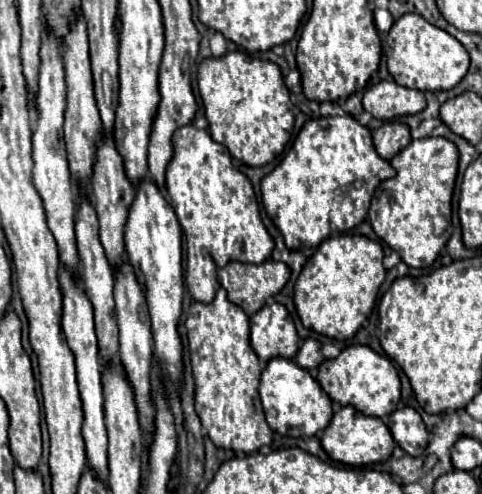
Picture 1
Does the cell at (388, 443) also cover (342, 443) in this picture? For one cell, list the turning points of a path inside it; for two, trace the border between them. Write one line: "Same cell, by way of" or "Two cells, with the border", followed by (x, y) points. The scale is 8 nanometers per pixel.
Same cell, by way of (375, 435)

